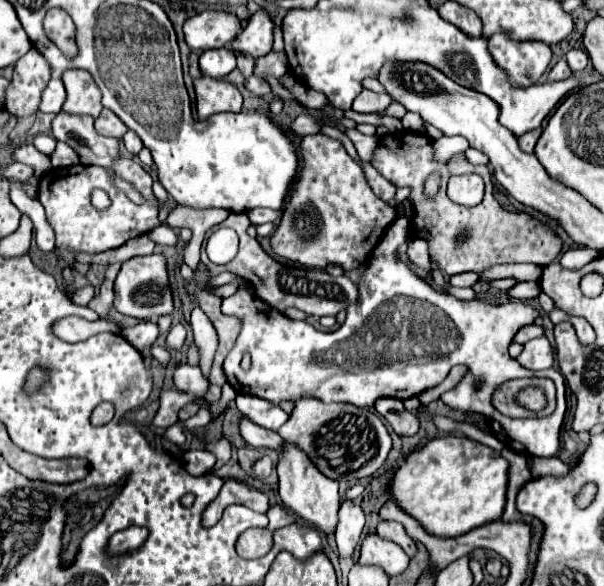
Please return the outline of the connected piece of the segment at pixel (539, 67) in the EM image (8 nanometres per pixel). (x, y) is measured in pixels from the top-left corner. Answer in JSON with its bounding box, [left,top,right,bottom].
[487,32,551,86]

